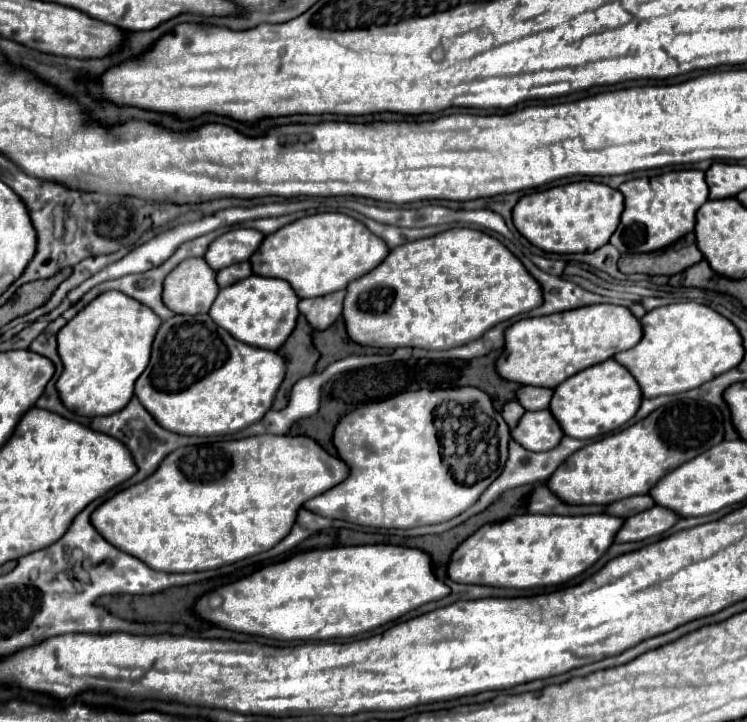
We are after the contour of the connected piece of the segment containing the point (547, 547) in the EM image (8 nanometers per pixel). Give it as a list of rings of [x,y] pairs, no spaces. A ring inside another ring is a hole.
[[[522,514],[504,522],[492,522],[468,536],[450,556],[448,578],[460,584],[494,588],[540,588],[564,584],[590,568],[614,542],[622,518],[608,514],[548,516]]]

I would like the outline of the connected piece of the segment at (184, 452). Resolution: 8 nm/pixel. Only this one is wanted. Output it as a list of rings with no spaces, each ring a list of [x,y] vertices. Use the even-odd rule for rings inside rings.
[[[262,434],[260,436],[250,436],[250,438],[240,438],[240,440],[220,440],[220,442],[212,442],[212,444],[202,444],[202,446],[184,446],[174,450],[172,454],[166,456],[166,460],[158,466],[158,470],[154,474],[150,474],[146,480],[120,490],[118,494],[114,494],[112,498],[108,498],[106,502],[102,502],[90,516],[92,526],[98,530],[98,534],[102,534],[102,538],[106,538],[106,542],[110,542],[112,546],[116,546],[118,550],[136,556],[138,560],[142,560],[144,564],[148,564],[154,570],[162,570],[162,572],[198,572],[198,570],[210,570],[210,568],[220,568],[238,560],[244,560],[248,556],[260,554],[264,550],[270,550],[274,544],[278,544],[292,528],[294,520],[296,520],[296,512],[302,508],[302,504],[326,490],[330,490],[332,486],[344,482],[348,478],[348,466],[336,458],[330,456],[324,448],[320,448],[312,438],[306,436],[290,436],[290,435],[274,435]]]

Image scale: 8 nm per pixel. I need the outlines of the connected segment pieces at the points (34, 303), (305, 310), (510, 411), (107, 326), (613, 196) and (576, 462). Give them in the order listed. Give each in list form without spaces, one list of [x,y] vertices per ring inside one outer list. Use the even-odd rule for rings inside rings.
[[[66,268],[66,270],[60,270],[54,278],[34,280],[24,284],[20,288],[20,296],[16,294],[16,314],[24,314],[24,312],[30,312],[32,308],[42,306],[52,296],[52,290],[58,288],[58,284],[66,280],[70,274],[72,274],[72,268]]]
[[[338,290],[334,294],[326,294],[322,298],[308,298],[298,302],[298,310],[306,316],[308,324],[314,330],[326,330],[342,312],[342,300],[344,290]]]
[[[512,400],[512,402],[508,402],[508,404],[504,404],[504,408],[502,408],[502,418],[504,418],[504,422],[510,426],[510,428],[514,428],[516,424],[518,424],[518,418],[522,418],[522,414],[524,414],[526,410],[516,402],[516,400]]]
[[[102,292],[58,332],[64,370],[56,382],[62,404],[80,416],[106,416],[122,410],[134,394],[134,382],[150,360],[150,346],[162,320],[134,298]]]
[[[582,180],[554,186],[542,192],[524,194],[514,206],[512,222],[516,230],[540,250],[554,254],[576,254],[592,252],[604,246],[618,228],[622,210],[624,196],[618,190],[606,184]]]
[[[682,398],[656,408],[634,426],[606,436],[574,452],[548,478],[546,486],[562,502],[578,504],[612,504],[616,500],[648,494],[648,490],[672,468],[696,458],[724,440],[722,414],[708,402]]]

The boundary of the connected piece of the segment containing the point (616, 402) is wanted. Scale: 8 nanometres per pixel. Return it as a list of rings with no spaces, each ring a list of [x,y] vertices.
[[[606,360],[602,364],[590,366],[574,374],[572,378],[556,386],[550,402],[550,412],[558,420],[566,436],[588,440],[626,424],[636,414],[640,402],[642,402],[642,392],[634,376],[622,364]]]

